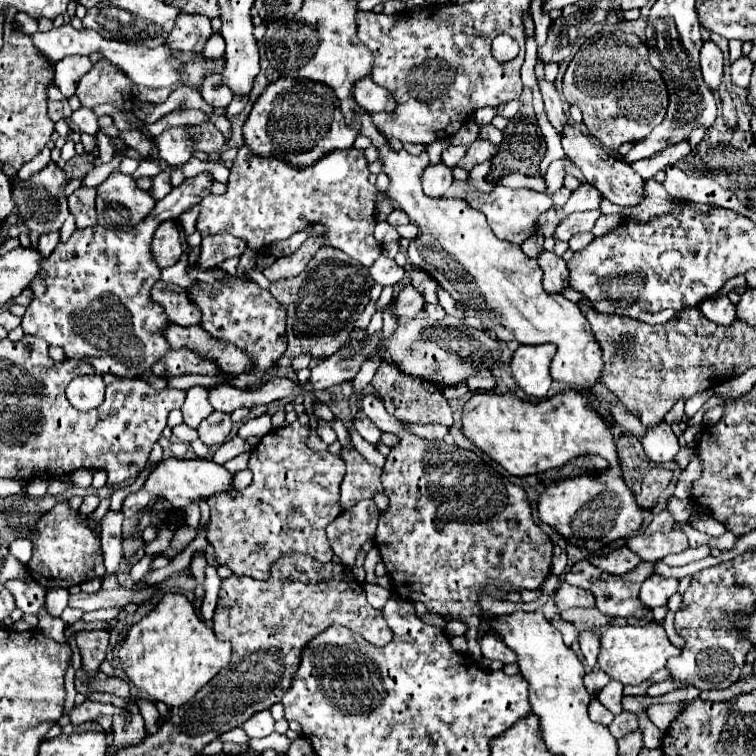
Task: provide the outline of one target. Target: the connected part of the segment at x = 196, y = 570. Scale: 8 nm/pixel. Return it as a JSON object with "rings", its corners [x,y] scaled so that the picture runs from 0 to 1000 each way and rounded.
{"rings":[[[259,733],[257,738],[254,738],[254,746],[251,746],[251,757],[254,757],[254,762],[259,765],[259,770],[267,775],[270,772],[270,751],[272,751],[272,738],[270,735],[265,735],[265,733]]]}

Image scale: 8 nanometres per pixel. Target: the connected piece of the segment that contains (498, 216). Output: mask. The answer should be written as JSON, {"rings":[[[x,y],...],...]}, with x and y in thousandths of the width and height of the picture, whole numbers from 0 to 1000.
{"rings":[[[656,246],[653,254],[647,257],[636,255],[632,253],[619,254],[614,259],[614,265],[635,278],[648,302],[653,304],[653,310],[661,315],[661,317],[669,317],[675,323],[690,323],[696,315],[706,312],[709,310],[709,294],[712,294],[712,286],[722,278],[730,275],[730,262],[722,259],[722,257],[714,257],[714,254],[706,254],[706,251],[700,251],[696,249],[688,249],[687,251],[680,251],[668,246]]]}

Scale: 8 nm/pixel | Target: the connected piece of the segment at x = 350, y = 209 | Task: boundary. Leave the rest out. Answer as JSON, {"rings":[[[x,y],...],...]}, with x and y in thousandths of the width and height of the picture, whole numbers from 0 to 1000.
{"rings":[[[328,193],[315,196],[315,206],[304,222],[302,235],[302,251],[294,259],[272,259],[265,270],[265,286],[262,286],[262,304],[267,312],[288,310],[288,307],[304,307],[312,315],[325,317],[325,328],[344,333],[354,323],[365,317],[378,317],[386,310],[402,304],[413,296],[426,296],[431,304],[429,325],[447,328],[458,333],[463,341],[476,347],[479,352],[489,354],[500,339],[505,336],[505,325],[495,315],[495,299],[497,299],[497,257],[495,246],[487,241],[487,217],[479,206],[460,209],[460,198],[442,198],[423,209],[418,217],[407,222],[384,220],[368,209],[349,209],[331,201]]]}

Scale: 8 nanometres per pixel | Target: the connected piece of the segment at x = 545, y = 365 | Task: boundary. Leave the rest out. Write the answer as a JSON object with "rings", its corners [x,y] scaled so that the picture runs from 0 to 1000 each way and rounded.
{"rings":[[[730,455],[717,458],[685,458],[677,474],[677,495],[685,511],[706,526],[722,526],[728,516],[728,476],[735,460]]]}

